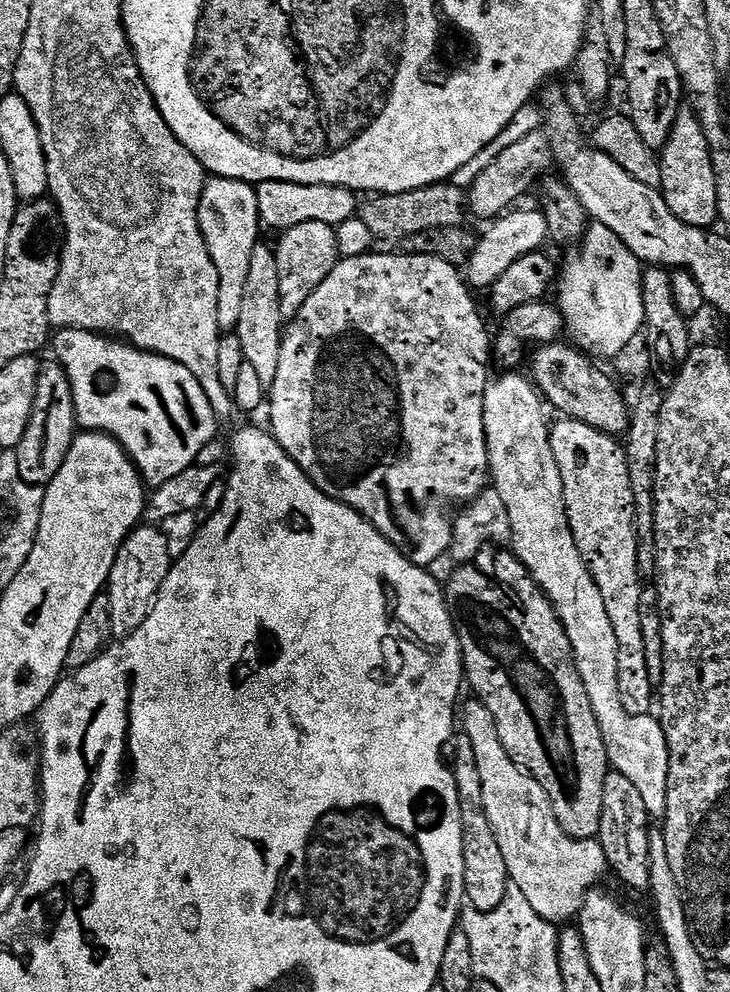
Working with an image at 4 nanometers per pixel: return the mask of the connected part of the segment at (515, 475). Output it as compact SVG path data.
M520 374L500 375L504 376L498 377L497 380L495 377L484 391L484 434L488 447L490 480L494 490L502 498L502 502L506 502L506 514L510 514L511 551L526 566L536 585L544 592L545 598L552 603L552 609L564 627L564 633L572 647L572 661L575 662L578 674L582 678L582 686L586 686L586 694L590 698L594 718L598 718L598 726L602 730L609 765L615 771L626 774L626 778L630 778L630 783L638 789L638 794L642 794L642 802L646 802L649 817L662 818L666 814L668 771L670 770L666 734L662 730L659 719L651 715L626 714L620 701L618 638L614 638L614 626L610 626L610 614L606 614L606 604L602 602L602 594L598 594L598 586L578 554L574 534L568 525L568 515L564 509L562 474L558 470L558 462L554 462L554 454L550 446L549 421L544 421L545 401L527 375L524 375L525 377L516 376Z

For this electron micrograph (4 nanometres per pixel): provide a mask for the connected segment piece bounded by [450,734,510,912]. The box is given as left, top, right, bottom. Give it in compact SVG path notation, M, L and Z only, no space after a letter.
M460 734L455 737L456 761L451 761L452 777L458 790L458 810L462 822L462 858L464 859L464 898L467 907L479 912L498 910L502 906L502 898L506 898L506 890L510 887L506 862L502 859L502 850L498 846L498 838L494 838L494 830L490 826L490 818L486 818L486 802L482 802L482 778L478 774L478 761L474 758L474 746L470 746L470 738Z

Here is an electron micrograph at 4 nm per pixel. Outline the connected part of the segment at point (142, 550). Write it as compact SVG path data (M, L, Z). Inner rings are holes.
M137 526L125 538L106 585L106 594L110 598L110 626L113 637L123 638L134 634L134 630L138 630L142 622L146 622L152 602L172 568L172 561L170 550L166 550L166 538L159 527Z

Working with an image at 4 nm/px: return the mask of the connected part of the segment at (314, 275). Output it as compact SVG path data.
M302 222L302 226L283 229L281 238L274 244L278 262L278 298L280 299L280 316L291 322L298 310L306 306L306 298L326 282L326 278L338 263L336 250L336 229L326 222Z

